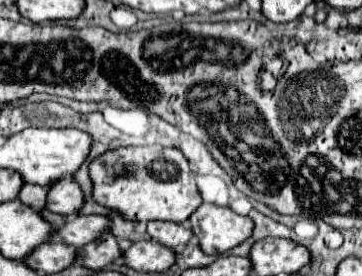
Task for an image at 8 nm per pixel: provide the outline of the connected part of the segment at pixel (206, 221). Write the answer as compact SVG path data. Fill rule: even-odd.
M206 202L190 216L190 224L206 254L224 254L248 240L254 232L254 222L248 216Z

